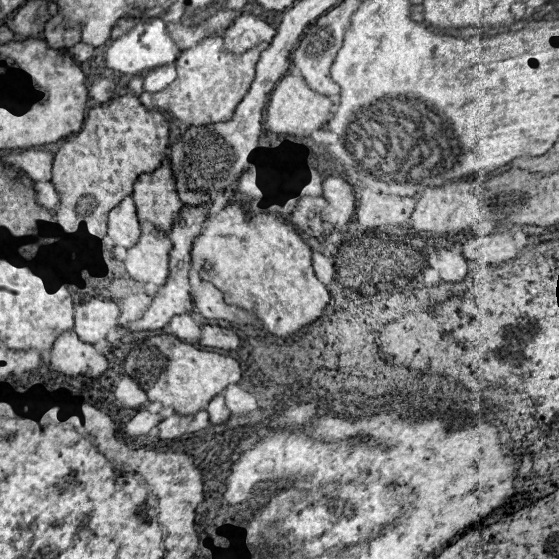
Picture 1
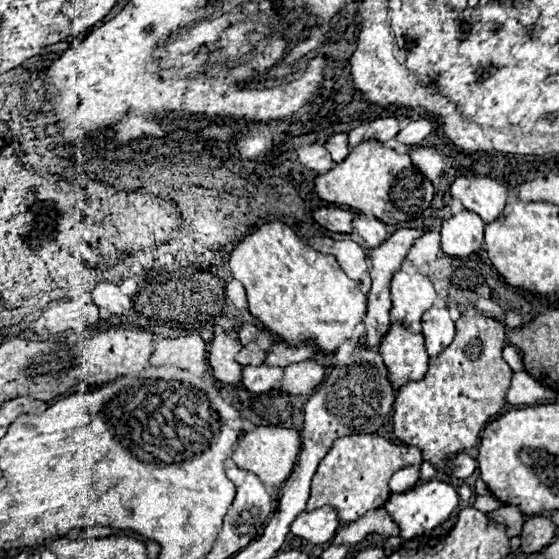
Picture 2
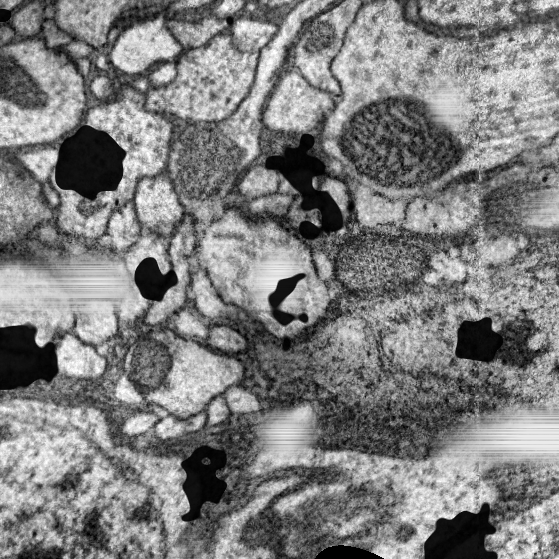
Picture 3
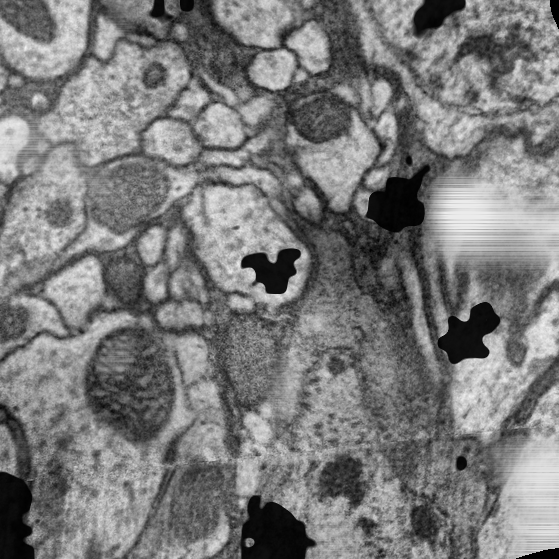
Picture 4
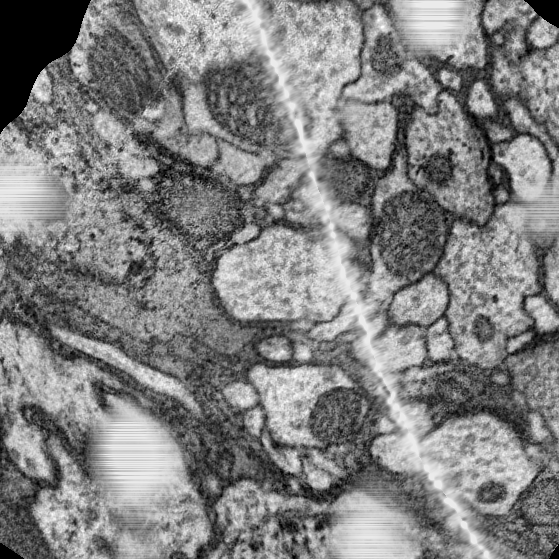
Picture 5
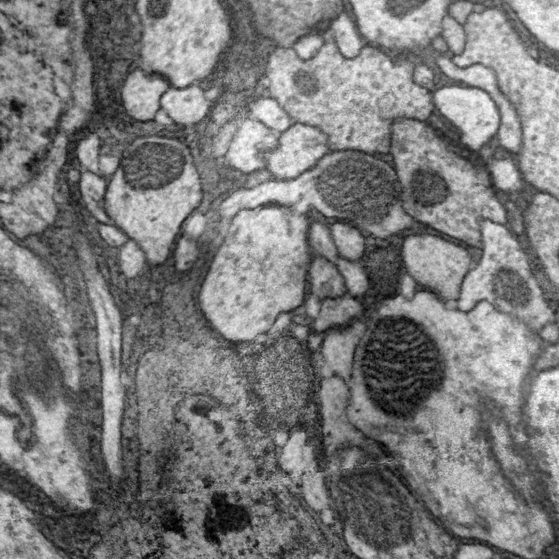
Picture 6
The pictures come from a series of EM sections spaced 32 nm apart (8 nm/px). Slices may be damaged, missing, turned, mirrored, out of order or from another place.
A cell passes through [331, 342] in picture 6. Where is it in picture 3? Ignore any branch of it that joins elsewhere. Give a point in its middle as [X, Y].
[369, 213]

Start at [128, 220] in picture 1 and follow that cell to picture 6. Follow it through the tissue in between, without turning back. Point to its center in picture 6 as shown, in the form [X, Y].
[267, 111]

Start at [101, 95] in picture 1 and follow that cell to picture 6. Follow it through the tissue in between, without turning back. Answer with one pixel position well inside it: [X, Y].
[421, 76]

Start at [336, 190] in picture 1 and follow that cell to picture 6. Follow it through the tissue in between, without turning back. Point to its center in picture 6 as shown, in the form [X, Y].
[338, 311]

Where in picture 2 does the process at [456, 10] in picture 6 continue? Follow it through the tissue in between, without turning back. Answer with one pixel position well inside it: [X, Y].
[509, 515]

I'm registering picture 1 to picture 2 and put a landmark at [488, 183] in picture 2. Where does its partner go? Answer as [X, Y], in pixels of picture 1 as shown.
[68, 370]

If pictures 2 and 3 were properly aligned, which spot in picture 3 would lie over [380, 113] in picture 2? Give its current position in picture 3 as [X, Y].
[174, 443]

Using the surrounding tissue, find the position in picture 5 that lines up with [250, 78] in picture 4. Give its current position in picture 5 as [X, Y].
[418, 401]

